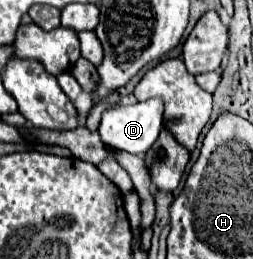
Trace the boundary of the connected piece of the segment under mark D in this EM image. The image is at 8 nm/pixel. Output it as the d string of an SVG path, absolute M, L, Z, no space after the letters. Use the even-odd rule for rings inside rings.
M151 98L147 102L137 102L133 106L115 106L103 112L99 134L101 140L117 150L143 156L159 138L159 132L163 130L163 100Z

